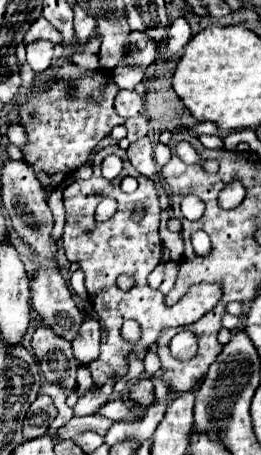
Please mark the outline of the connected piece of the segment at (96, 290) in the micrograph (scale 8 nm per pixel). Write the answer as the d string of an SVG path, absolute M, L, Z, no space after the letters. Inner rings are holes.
M100 150L94 156L92 162L92 178L88 180L74 180L70 186L64 188L64 206L66 206L66 226L62 234L62 246L66 252L66 258L70 262L78 262L80 268L86 274L86 290L88 298L100 318L102 326L102 342L100 342L100 354L94 362L90 362L92 380L96 386L104 386L108 380L122 380L128 374L128 354L136 354L138 358L144 358L148 352L148 346L156 342L160 332L164 328L186 326L202 318L208 310L212 310L222 290L218 290L218 284L196 284L188 294L185 294L171 308L164 302L164 294L160 290L154 290L148 286L146 278L154 270L156 264L160 264L162 258L162 242L158 236L158 220L160 220L160 204L156 190L148 178L144 178L128 158L124 158L124 168L114 180L106 180L100 172L100 162L104 160L106 152ZM124 176L134 176L138 180L138 190L134 194L124 194L120 190L120 180ZM104 196L114 196L118 200L118 214L108 222L96 222L94 210L96 204ZM142 204L144 206L144 218L140 222L134 222L134 208ZM120 274L128 274L134 278L134 286L130 290L122 290L116 280ZM134 318L142 326L142 338L138 344L128 344L120 338L120 326L124 320Z

